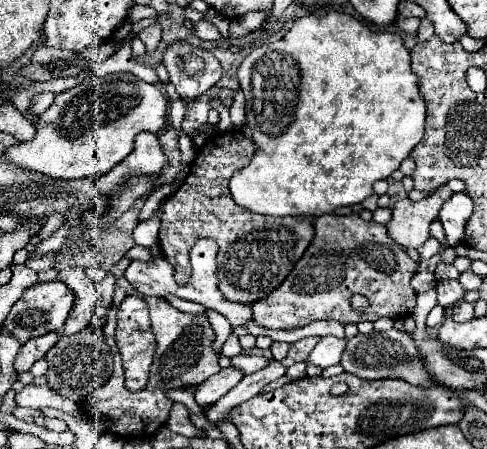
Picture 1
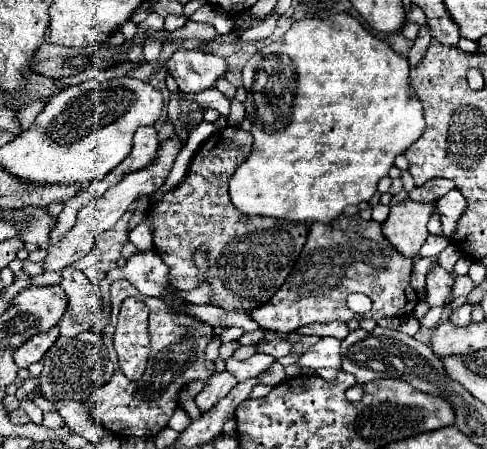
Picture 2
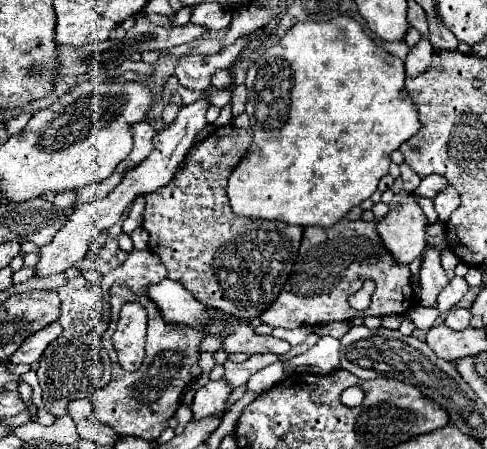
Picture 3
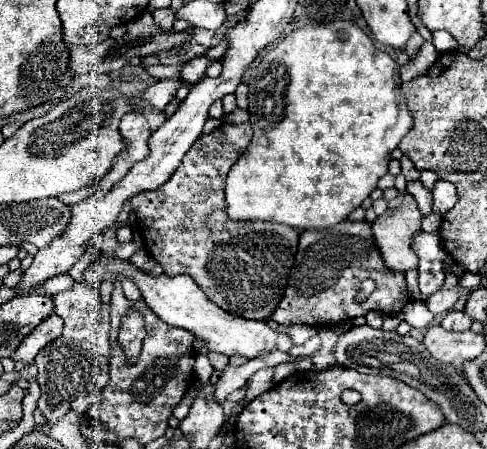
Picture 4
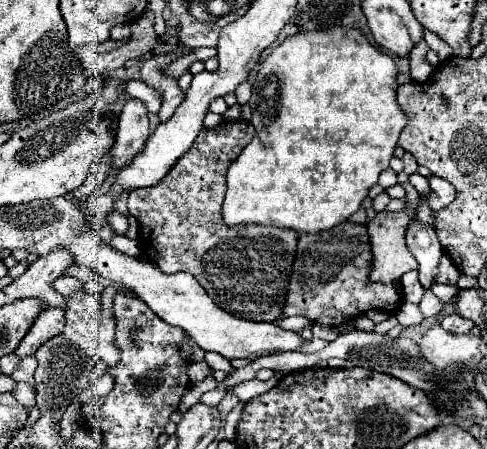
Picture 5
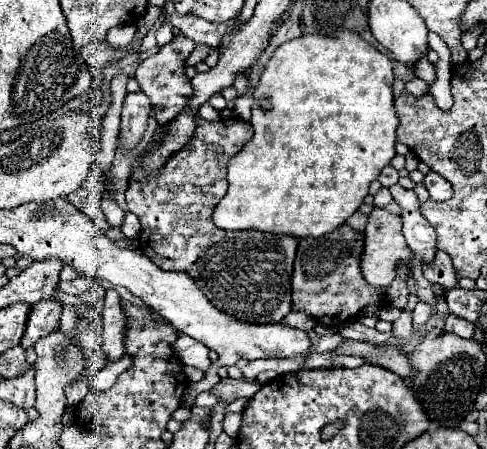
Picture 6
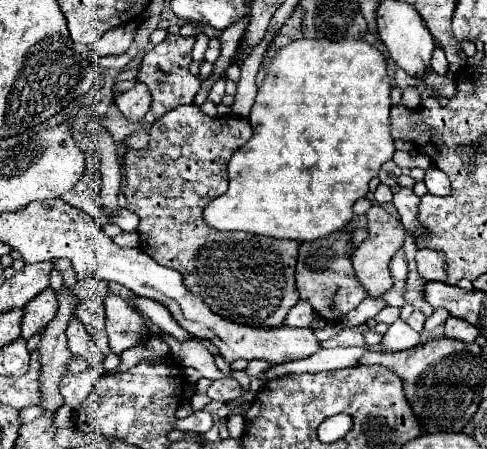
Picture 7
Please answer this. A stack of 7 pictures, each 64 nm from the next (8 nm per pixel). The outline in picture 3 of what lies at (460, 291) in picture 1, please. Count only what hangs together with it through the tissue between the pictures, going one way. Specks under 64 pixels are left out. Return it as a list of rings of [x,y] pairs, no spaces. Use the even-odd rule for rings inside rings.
[[[428,248],[422,256],[420,268],[420,288],[418,288],[418,302],[422,306],[436,306],[438,294],[450,282],[442,264],[440,264],[440,250]]]

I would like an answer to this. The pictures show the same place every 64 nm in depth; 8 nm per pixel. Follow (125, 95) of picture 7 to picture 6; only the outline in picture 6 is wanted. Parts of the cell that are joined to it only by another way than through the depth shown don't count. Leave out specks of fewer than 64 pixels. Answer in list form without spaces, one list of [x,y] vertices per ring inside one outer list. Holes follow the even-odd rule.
[[[144,92],[126,96],[126,102],[122,108],[122,122],[120,122],[122,150],[132,150],[138,146],[138,142],[146,132],[150,112],[152,112],[152,104]]]

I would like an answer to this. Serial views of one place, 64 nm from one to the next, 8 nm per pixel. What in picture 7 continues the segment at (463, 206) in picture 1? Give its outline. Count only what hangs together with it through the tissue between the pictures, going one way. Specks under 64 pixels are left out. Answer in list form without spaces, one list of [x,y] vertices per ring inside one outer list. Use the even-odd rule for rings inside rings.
[[[434,166],[426,172],[424,184],[426,184],[428,192],[434,194],[434,196],[448,196],[448,192],[450,192],[450,180],[448,180],[448,176],[444,172],[440,172],[438,168],[434,168]]]

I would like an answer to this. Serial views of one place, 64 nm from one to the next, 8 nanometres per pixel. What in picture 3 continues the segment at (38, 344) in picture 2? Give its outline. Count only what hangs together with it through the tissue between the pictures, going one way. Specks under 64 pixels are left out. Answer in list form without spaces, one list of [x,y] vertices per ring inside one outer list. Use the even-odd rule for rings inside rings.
[[[54,322],[52,326],[36,332],[34,336],[28,337],[19,347],[19,349],[10,356],[10,361],[14,364],[34,364],[40,360],[42,352],[46,350],[46,346],[56,340],[60,336],[62,328],[58,322]]]

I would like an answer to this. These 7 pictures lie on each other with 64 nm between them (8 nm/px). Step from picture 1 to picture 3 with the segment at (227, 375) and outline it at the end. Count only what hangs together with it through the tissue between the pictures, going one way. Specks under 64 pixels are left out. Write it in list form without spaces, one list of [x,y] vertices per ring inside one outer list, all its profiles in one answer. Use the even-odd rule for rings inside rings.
[[[224,378],[220,380],[210,380],[204,388],[200,388],[194,396],[194,420],[202,420],[206,416],[218,414],[224,410],[224,402],[230,396],[232,388],[228,386],[228,382]]]

